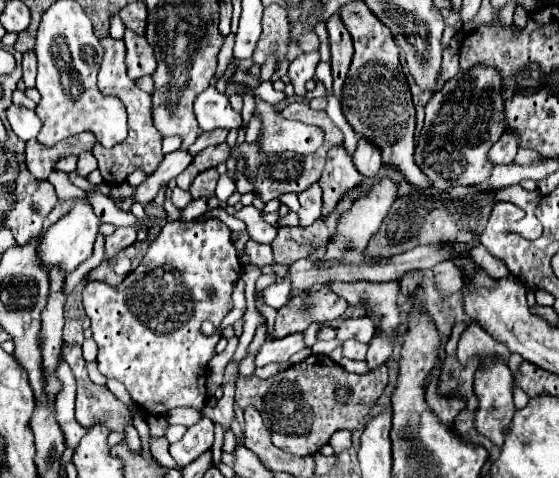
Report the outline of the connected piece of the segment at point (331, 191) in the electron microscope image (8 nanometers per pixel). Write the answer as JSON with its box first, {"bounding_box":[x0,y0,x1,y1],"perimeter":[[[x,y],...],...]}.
{"bounding_box":[320,146,362,218],"perimeter":[[[336,146],[328,152],[326,168],[320,178],[320,188],[322,188],[322,218],[326,218],[336,204],[350,192],[352,188],[362,184],[362,176],[356,172],[352,164],[352,156],[346,154],[344,146]]]}

